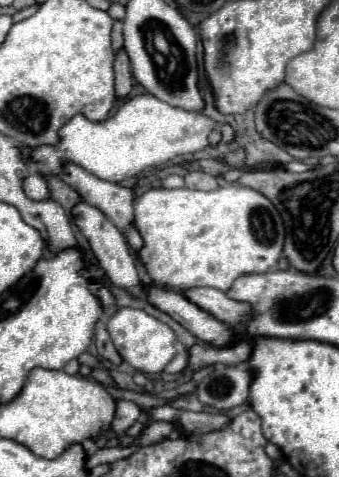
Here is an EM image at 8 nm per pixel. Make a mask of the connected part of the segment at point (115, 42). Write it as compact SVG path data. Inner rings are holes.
M114 22L114 28L112 28L112 48L114 48L114 52L120 52L124 48L122 22Z

